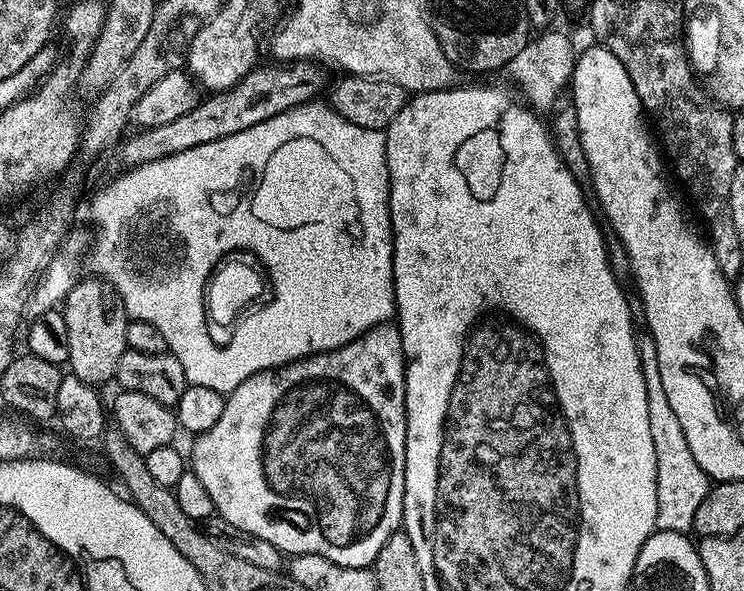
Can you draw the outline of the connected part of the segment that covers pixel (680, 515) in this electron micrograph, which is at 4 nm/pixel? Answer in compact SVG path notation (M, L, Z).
M649 332L637 333L636 349L642 374L646 378L646 414L650 414L650 438L654 438L656 455L656 485L658 486L658 514L656 527L668 532L687 533L692 528L698 506L704 504L710 491L710 477L698 464L690 450L690 442L666 396L666 386L662 386L662 370L658 370L658 350Z

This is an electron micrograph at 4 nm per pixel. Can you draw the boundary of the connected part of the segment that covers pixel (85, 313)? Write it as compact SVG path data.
M78 282L68 291L67 300L63 301L62 313L69 338L69 358L67 367L71 375L82 378L82 382L93 386L101 386L111 381L118 370L118 362L122 354L128 351L126 330L130 323L123 307L108 301L109 293L103 283Z

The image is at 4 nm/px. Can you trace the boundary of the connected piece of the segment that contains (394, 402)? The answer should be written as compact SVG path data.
M379 322L356 339L340 348L329 348L291 359L272 368L265 368L247 376L233 392L227 393L221 417L209 429L199 433L192 444L190 468L206 486L218 515L226 522L234 522L238 530L250 530L266 542L274 542L285 554L321 555L342 567L368 568L375 565L378 550L400 527L404 518L404 471L406 470L406 406L404 387L407 384L408 361L404 355L404 342L400 325Z

